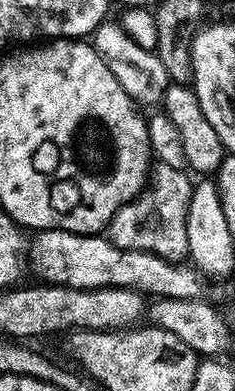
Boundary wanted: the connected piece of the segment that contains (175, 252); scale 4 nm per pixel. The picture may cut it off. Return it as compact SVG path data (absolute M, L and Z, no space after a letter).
M154 164L147 188L140 197L129 201L109 220L109 241L127 251L147 251L159 255L165 261L176 263L189 256L187 247L187 207L191 203L194 182L185 169Z

